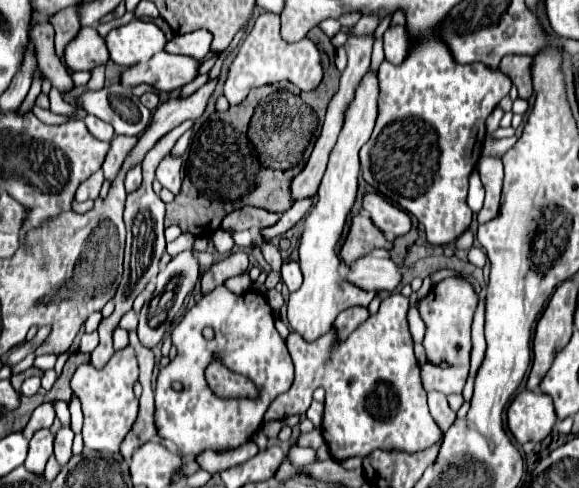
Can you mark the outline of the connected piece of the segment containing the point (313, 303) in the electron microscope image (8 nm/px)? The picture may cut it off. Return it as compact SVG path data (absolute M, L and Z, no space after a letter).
M371 71L361 79L359 87L355 89L355 99L347 107L347 115L343 119L343 131L339 133L339 139L335 147L331 149L327 171L323 175L323 181L319 185L317 203L311 207L307 219L303 237L299 243L299 265L303 271L303 285L299 291L289 295L287 301L287 319L289 327L299 333L305 341L315 341L317 337L325 335L335 317L347 309L347 307L367 307L371 299L377 295L375 291L363 291L363 289L341 281L337 267L339 267L339 241L343 235L343 227L347 223L349 211L355 203L357 195L357 177L359 177L359 149L369 141L375 119L377 119L377 99L379 99L379 79L377 71Z

